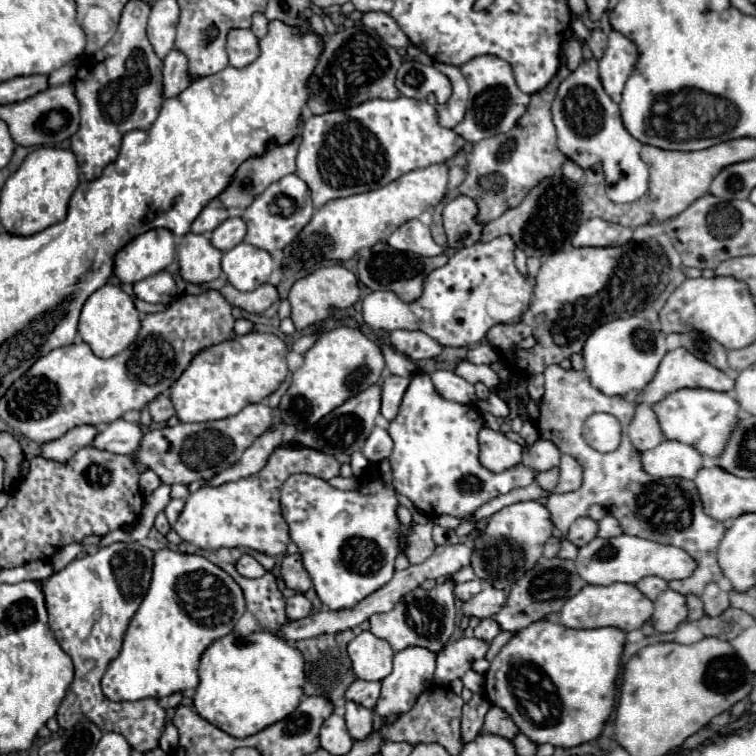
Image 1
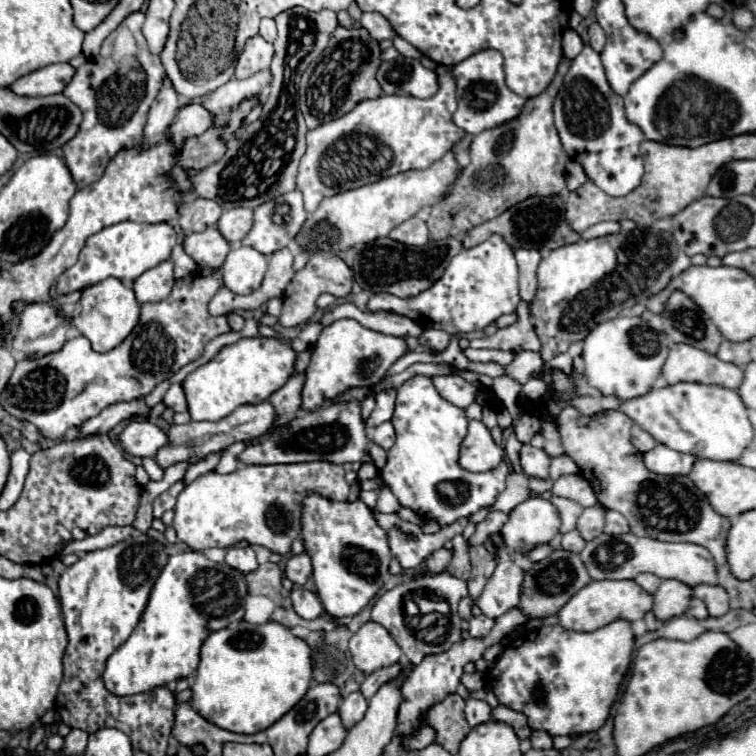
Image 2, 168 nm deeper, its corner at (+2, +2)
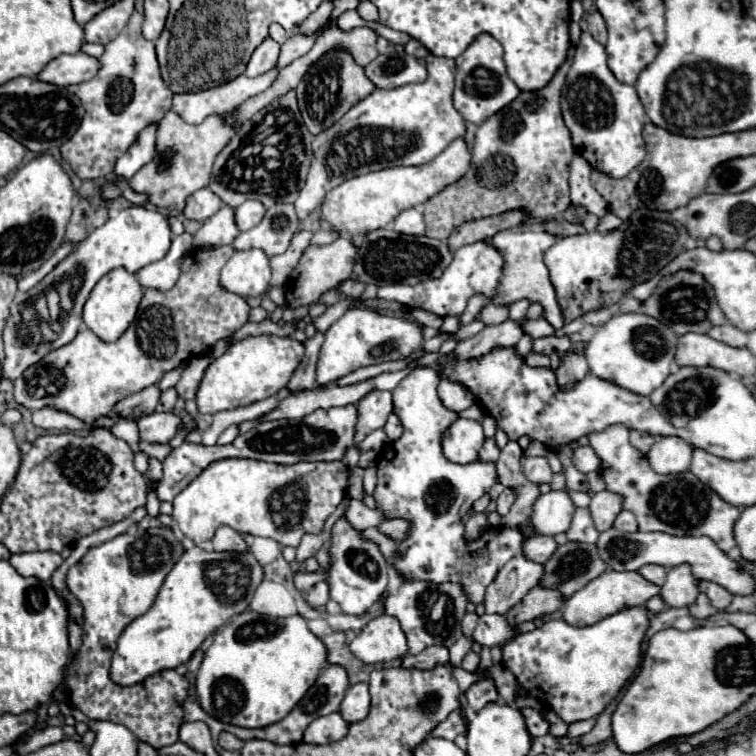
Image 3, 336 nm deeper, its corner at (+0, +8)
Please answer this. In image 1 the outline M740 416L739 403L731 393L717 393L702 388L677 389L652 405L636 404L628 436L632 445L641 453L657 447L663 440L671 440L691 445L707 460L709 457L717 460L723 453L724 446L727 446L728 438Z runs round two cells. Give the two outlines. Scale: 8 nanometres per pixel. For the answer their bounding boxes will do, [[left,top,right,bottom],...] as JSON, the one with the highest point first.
[[651,388,741,460],[628,404,663,453]]

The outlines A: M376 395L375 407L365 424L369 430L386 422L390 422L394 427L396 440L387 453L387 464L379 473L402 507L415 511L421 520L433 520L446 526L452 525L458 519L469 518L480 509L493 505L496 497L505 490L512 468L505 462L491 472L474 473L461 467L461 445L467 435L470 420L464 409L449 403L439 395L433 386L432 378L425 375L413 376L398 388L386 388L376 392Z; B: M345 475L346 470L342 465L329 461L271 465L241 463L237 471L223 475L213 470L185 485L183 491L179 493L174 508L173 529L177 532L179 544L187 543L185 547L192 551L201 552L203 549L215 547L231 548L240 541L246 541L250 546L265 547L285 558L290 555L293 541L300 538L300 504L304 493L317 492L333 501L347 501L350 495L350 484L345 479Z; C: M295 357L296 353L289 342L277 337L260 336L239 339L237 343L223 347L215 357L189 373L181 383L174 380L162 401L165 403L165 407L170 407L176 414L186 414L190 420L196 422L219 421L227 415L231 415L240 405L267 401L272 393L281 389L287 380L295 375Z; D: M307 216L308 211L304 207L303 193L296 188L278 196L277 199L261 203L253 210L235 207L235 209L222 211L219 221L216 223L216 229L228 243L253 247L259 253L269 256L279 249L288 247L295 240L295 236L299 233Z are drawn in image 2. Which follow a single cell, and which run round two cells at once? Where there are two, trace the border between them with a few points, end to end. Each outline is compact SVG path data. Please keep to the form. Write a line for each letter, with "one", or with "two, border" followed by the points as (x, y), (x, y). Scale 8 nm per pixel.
A: two, border (396, 388), (395, 404), (390, 421)
B: one
C: two, border (181, 383), (180, 385), (186, 400), (186, 413)
D: two, border (252, 210), (252, 224), (239, 241), (240, 243)

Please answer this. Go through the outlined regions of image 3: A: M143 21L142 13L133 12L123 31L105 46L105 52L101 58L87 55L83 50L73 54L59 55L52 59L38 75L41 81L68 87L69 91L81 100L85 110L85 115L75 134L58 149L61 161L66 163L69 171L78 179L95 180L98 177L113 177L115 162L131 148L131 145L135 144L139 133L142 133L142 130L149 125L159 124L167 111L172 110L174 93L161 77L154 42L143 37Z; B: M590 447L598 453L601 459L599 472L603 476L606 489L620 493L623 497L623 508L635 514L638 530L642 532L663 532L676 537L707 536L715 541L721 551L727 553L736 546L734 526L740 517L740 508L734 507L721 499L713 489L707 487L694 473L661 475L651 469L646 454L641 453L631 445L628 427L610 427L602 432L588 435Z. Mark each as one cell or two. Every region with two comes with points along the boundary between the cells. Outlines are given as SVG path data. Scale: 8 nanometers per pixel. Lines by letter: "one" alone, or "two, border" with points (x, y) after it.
A: two, border (99, 58), (100, 66), (91, 78), (84, 82), (71, 84), (68, 87)
B: one

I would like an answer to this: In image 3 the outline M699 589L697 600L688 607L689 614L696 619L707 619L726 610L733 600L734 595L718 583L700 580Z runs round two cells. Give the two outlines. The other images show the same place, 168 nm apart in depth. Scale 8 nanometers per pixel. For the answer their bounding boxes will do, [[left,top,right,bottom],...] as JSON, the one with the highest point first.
[[699,580,733,612],[688,592,718,619]]

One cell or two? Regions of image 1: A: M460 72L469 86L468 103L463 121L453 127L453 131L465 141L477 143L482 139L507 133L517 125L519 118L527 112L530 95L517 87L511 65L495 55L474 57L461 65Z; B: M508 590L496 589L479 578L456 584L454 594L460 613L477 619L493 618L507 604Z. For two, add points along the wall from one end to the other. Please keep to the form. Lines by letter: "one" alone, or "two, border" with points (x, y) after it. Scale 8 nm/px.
A: one
B: two, border (483, 582), (481, 589), (469, 600), (458, 603)

